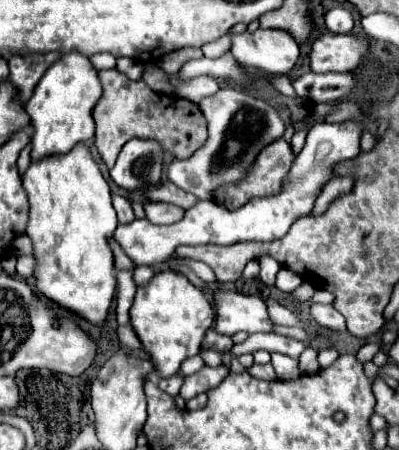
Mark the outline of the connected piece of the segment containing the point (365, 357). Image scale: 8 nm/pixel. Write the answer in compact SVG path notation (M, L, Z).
M367 343L357 352L357 359L363 365L366 361L372 360L375 354L380 350L378 343Z

